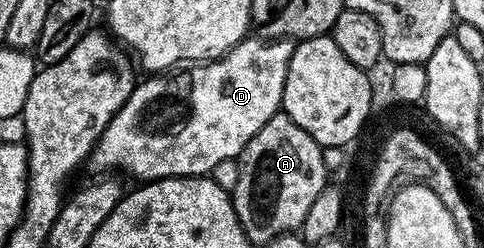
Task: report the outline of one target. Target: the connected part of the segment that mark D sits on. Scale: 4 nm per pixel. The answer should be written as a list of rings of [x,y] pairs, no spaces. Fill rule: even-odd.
[[[245,37],[234,50],[227,51],[216,62],[193,64],[176,72],[146,77],[149,78],[146,82],[138,81],[123,108],[119,108],[97,141],[91,155],[91,166],[101,170],[97,172],[126,170],[141,178],[137,180],[156,180],[205,176],[212,172],[219,160],[237,158],[255,132],[259,132],[259,128],[263,128],[263,124],[281,110],[283,84],[287,80],[287,68],[294,48],[294,43],[289,40],[264,42],[253,37]]]

